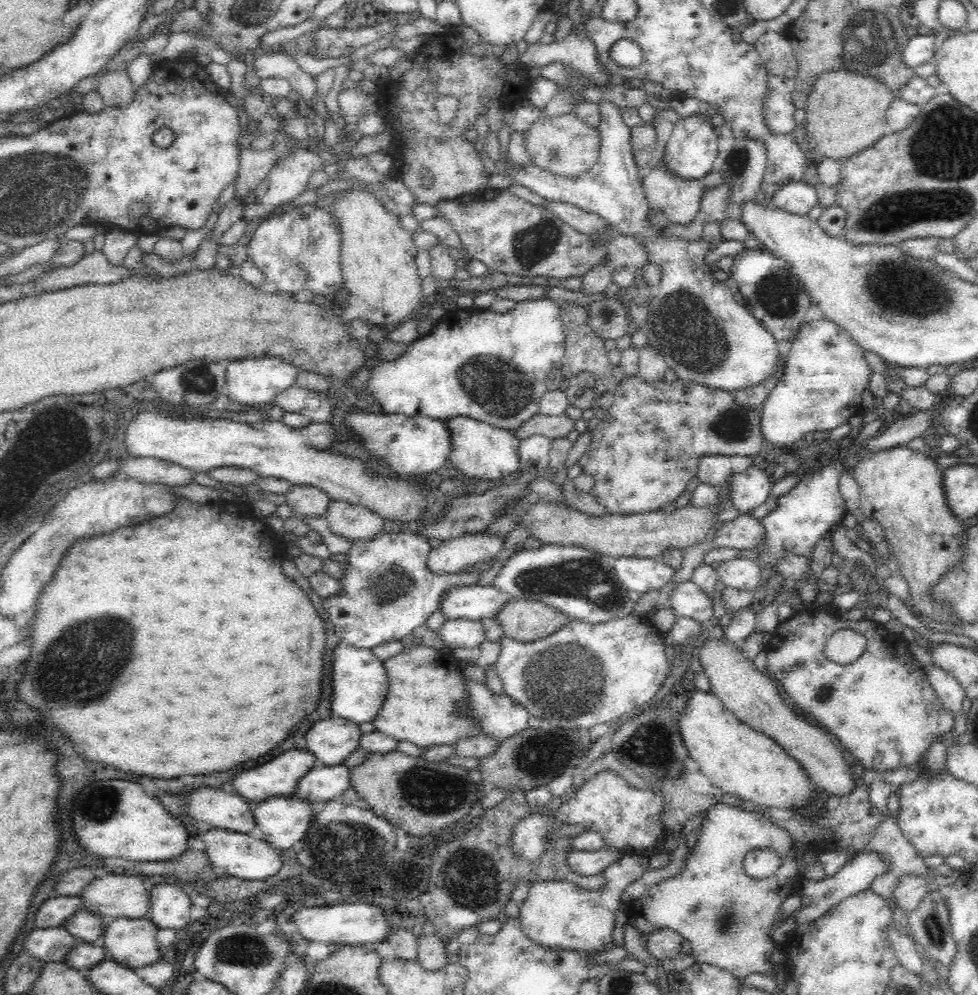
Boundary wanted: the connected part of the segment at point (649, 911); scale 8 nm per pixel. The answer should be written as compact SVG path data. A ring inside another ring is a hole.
M717 800L717 803L705 813L696 845L689 852L682 873L648 886L635 900L636 912L630 914L630 917L634 919L634 926L646 935L658 929L670 929L681 934L682 938L686 938L692 945L696 962L719 966L734 976L746 979L754 972L772 976L773 967L779 965L769 964L768 957L779 946L770 939L770 932L774 926L779 926L784 921L782 917L776 918L776 916L780 912L782 902L790 894L790 878L792 878L792 890L800 882L798 869L802 863L794 847L794 840L786 829L774 825L758 810L748 811L741 806ZM754 848L770 848L779 854L781 863L772 876L752 879L744 873L742 868L744 856Z

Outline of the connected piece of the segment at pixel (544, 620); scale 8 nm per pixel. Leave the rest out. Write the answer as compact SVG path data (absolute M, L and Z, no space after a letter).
M512 599L494 616L504 637L533 642L550 636L570 617L552 606L535 600Z

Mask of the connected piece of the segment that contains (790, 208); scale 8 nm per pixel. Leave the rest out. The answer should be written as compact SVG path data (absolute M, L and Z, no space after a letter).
M803 181L790 182L776 190L771 206L786 210L791 214L800 216L808 215L808 212L818 203L818 196L814 186Z

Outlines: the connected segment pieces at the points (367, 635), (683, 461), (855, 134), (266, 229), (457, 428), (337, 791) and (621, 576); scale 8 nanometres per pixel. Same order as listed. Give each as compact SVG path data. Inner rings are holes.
M382 531L374 538L352 541L350 549L345 553L346 563L340 565L342 576L336 578L340 583L340 592L321 598L322 607L328 613L328 620L334 626L333 629L339 638L340 645L372 649L374 646L384 644L384 642L401 640L419 626L424 625L426 618L432 612L438 611L440 596L448 588L462 586L462 584L474 585L474 582L480 578L477 573L470 575L460 573L438 574L428 570L426 558L432 549L428 543L428 537L409 531L399 531L394 534Z
M638 375L633 377L626 377L622 381L618 382L614 392L614 402L608 408L608 414L598 423L595 429L591 431L591 443L587 450L583 453L583 456L578 460L578 464L583 470L594 477L594 486L590 490L591 498L594 501L604 507L604 510L608 513L617 515L631 515L634 513L647 513L652 511L662 510L666 504L674 502L678 496L682 495L688 480L693 476L697 476L698 472L698 460L703 458L704 455L739 455L739 456L754 456L762 450L762 431L760 430L760 409L748 410L744 407L740 407L732 393L722 390L714 390L708 386L704 386L698 383L683 383L678 380L675 382L658 381L648 383Z
M842 68L820 74L805 106L805 122L812 144L823 157L840 162L866 150L886 134L886 111L896 97L897 93L879 78L857 70Z
M306 204L296 206L295 209L268 217L252 234L250 242L246 245L248 260L256 265L264 275L267 282L276 284L284 293L310 290L313 294L322 294L329 299L337 293L338 286L343 282L341 271L341 231L335 226L334 219L326 208L315 208Z
M456 416L444 421L450 433L449 460L464 477L476 476L480 481L496 480L520 471L518 459L521 440L514 435L514 431L496 428L470 417Z
M316 765L297 781L295 794L292 796L319 806L341 798L341 795L351 786L349 783L350 771L346 766Z
M620 557L614 563L614 572L622 586L640 595L659 591L672 580L677 570L657 558Z

